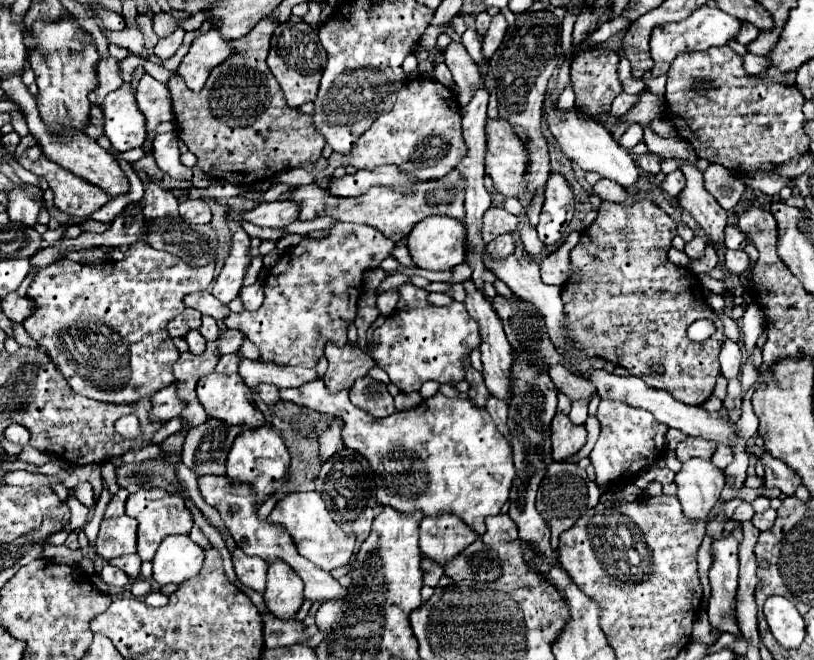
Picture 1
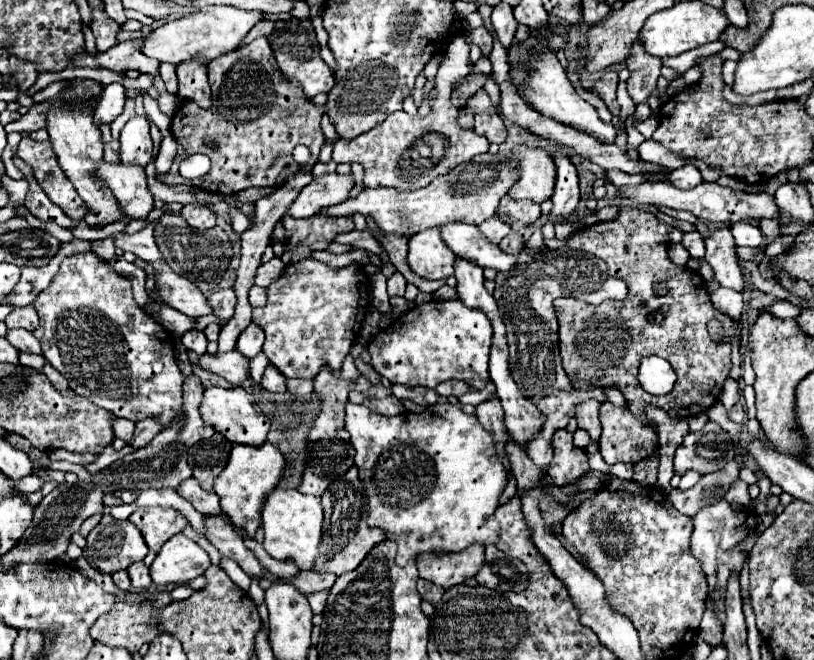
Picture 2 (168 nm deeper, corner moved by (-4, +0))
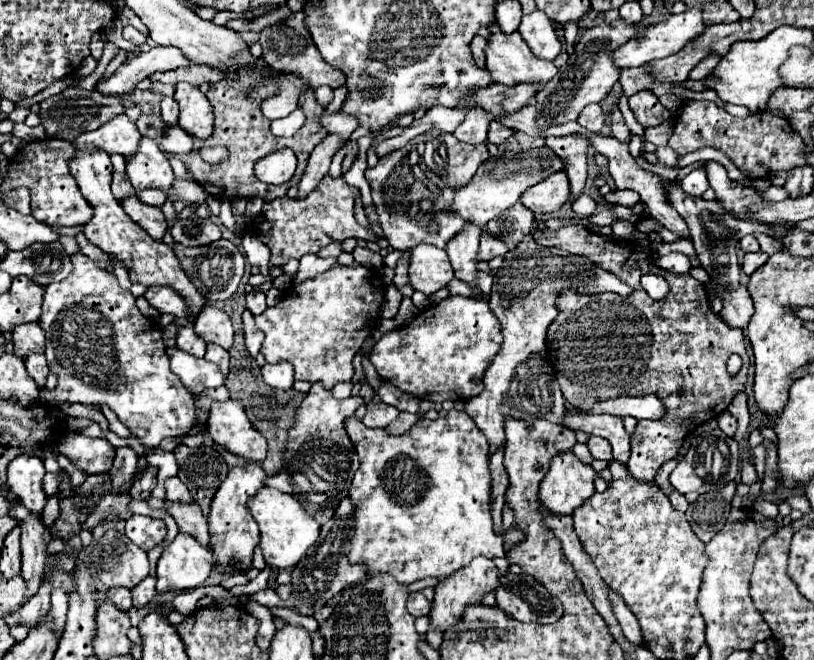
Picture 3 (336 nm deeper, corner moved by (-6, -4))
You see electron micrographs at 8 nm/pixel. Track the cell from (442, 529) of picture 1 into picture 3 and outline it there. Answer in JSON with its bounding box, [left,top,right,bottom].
[429,556,497,632]

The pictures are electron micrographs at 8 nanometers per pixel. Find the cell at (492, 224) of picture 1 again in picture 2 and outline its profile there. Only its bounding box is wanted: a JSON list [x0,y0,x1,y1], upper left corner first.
[479,216,509,244]

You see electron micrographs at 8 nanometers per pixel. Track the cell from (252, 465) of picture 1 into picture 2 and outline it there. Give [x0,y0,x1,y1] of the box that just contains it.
[213,442,285,538]

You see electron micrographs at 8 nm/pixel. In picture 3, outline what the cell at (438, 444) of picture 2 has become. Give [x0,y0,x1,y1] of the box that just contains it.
[345,410,514,584]

